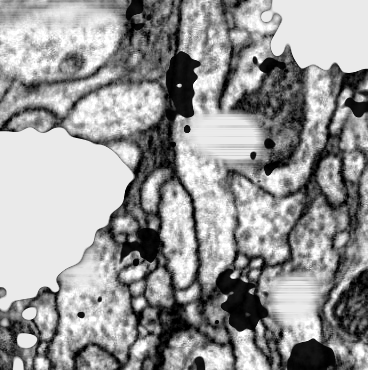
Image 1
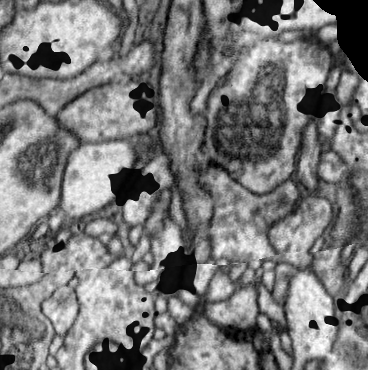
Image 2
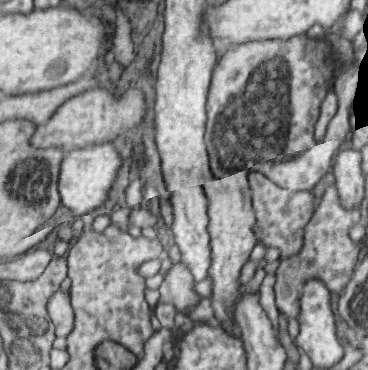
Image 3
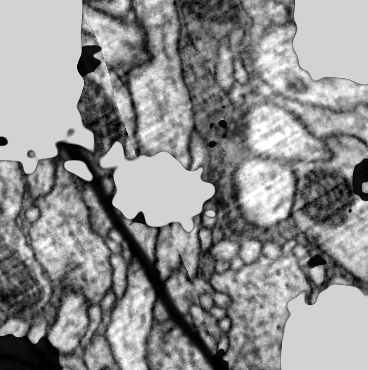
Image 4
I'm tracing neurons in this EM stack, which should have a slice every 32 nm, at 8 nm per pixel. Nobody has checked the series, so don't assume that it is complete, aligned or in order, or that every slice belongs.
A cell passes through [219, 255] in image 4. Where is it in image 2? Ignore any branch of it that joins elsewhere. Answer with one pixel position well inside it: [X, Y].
[98, 226]

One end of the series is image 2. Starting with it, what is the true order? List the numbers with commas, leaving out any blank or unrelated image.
2, 1, 3, 4

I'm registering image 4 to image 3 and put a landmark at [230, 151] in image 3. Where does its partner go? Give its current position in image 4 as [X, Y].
[100, 142]

